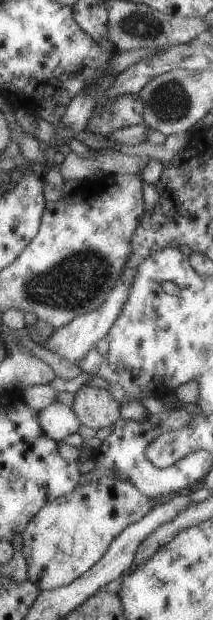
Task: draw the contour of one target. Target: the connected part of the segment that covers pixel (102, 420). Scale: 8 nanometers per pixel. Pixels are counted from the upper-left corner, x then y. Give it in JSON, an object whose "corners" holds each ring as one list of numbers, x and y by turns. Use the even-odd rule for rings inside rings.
{"corners":[[82,385,73,393,71,410,82,425,94,430,112,427,119,417,120,404,110,392,92,386]]}

